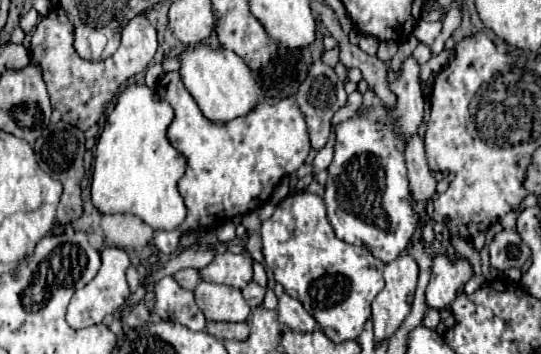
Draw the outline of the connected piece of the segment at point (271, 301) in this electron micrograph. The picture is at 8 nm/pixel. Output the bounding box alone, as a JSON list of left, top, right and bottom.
[262,283,283,309]

